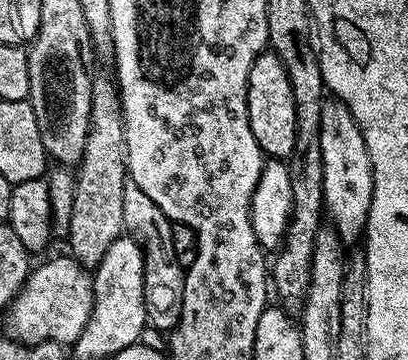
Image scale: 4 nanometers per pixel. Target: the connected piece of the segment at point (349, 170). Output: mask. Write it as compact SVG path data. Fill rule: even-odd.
M329 95L323 101L323 115L319 127L319 147L323 147L325 172L325 209L333 216L332 228L337 230L342 242L360 242L369 221L369 208L373 198L373 168L355 115L337 97Z

